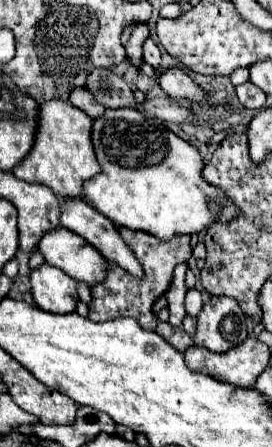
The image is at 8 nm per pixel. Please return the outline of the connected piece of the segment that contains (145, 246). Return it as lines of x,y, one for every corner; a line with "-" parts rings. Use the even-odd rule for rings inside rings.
119,227
123,241
129,245
129,249
135,253
139,265
143,267
143,277
135,277
127,273
123,267
119,267
115,261
105,259
107,269
105,269
105,279
95,283
91,287
91,303
89,303
89,319
91,321
107,321
115,317
131,317
135,319
143,329
155,331
157,327
157,317
153,315
153,303
159,299
159,295
165,295
171,279
173,279
173,269
175,265
187,261
191,257
191,237
189,235
179,235
171,237
167,241
159,241
159,237
151,237
149,233
143,231
133,231
127,227

